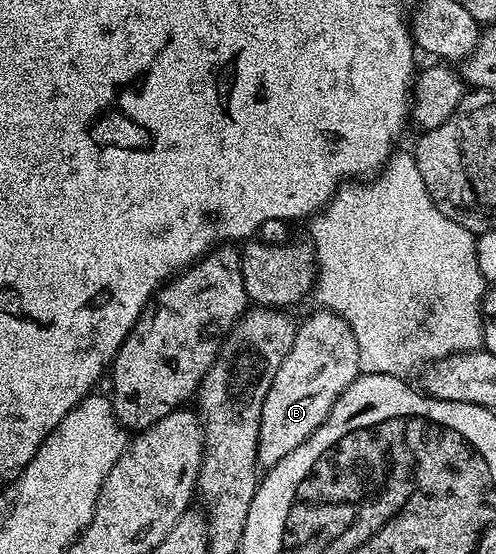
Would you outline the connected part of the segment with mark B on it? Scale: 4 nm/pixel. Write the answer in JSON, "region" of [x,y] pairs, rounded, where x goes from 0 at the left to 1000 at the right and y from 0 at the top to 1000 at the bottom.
{"region":[[[657,554],[641,561],[645,565],[615,574],[597,592],[591,626],[567,662],[558,662],[542,713],[534,713],[522,773],[522,836],[532,848],[575,829],[583,814],[607,807],[607,800],[655,764],[671,727],[679,727],[696,699],[728,671],[720,612],[712,612],[704,583]]]}

